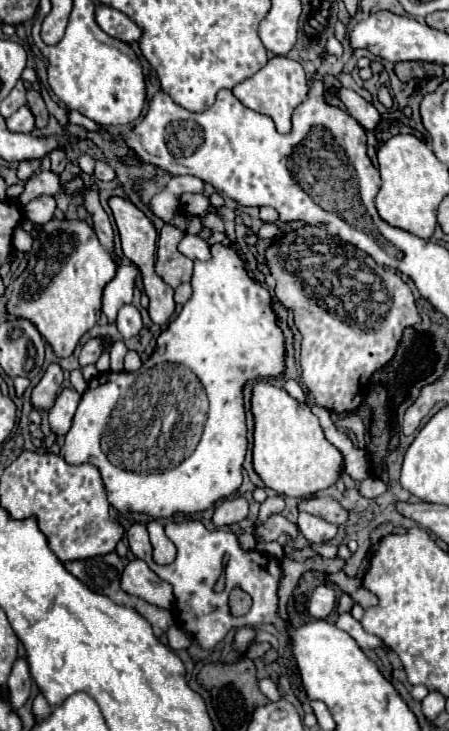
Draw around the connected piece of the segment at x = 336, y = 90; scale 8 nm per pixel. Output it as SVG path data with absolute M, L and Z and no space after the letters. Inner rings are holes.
M331 86L329 92L333 92L347 108L347 112L365 128L365 130L373 130L379 122L379 112L375 110L373 104L365 102L359 94L355 94L353 90L341 88L341 86Z

